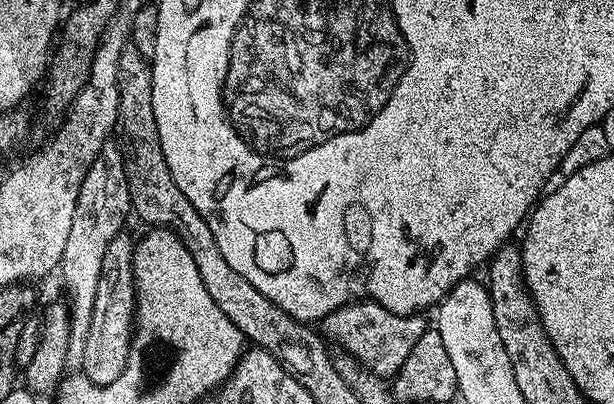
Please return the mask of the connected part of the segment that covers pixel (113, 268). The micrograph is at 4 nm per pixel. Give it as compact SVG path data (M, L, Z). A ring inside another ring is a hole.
M122 231L115 235L115 239L111 239L107 255L103 255L103 269L91 319L91 331L87 335L87 347L83 347L83 359L79 362L80 370L94 386L115 383L115 379L123 375L123 367L127 367L137 307L137 289L133 286L134 244L134 238L129 238L128 232Z

